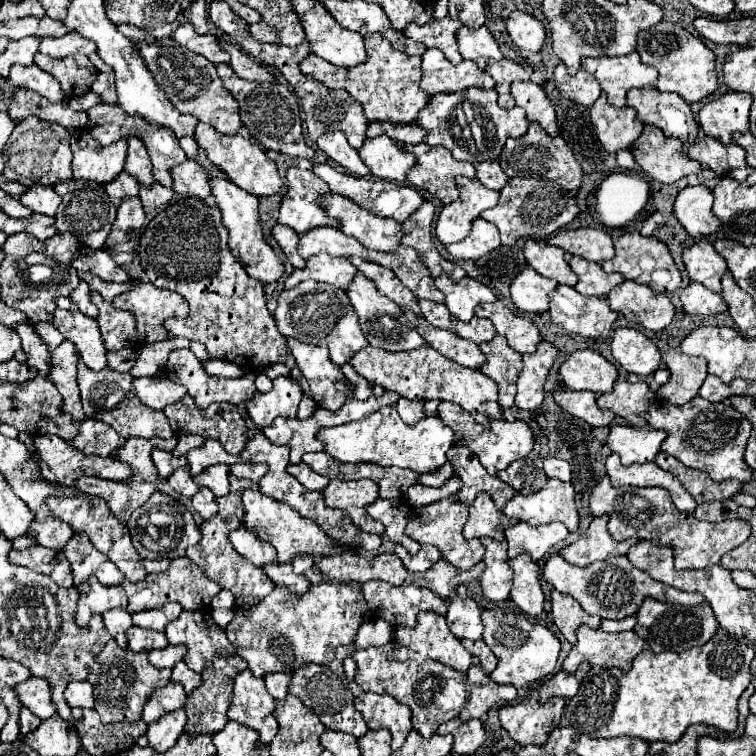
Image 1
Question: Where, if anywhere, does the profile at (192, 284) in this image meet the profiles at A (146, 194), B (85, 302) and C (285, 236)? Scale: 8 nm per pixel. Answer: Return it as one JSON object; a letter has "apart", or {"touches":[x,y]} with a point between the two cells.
{"A":{"touches":[165,207]},"B":"apart","C":"apart"}

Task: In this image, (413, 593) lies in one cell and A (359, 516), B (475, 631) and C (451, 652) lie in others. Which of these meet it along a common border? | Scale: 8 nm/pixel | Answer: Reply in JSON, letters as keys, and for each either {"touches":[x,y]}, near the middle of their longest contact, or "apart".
{"A":"apart","B":{"touches":[447,607]},"C":{"touches":[417,618]}}

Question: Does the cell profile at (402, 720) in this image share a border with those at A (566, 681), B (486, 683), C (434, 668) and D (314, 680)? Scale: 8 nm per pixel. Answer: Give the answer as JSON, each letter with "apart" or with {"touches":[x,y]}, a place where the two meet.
{"A":"apart","B":"apart","C":{"touches":[396,701]},"D":{"touches":[361,714]}}

